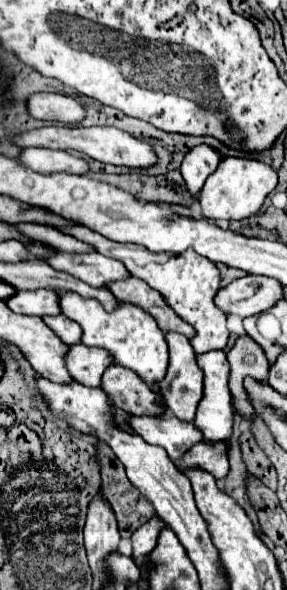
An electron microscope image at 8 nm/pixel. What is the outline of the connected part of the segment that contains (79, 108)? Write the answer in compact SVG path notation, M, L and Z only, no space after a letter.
M37 93L29 99L27 107L35 119L43 119L43 121L77 125L85 119L83 105L77 99L59 93Z

